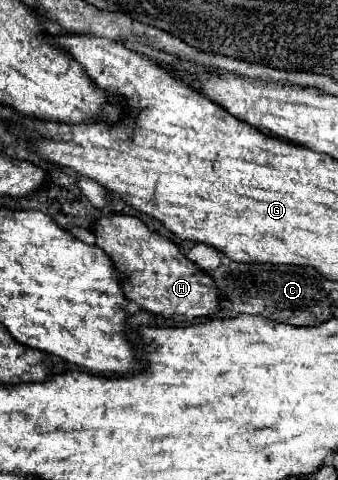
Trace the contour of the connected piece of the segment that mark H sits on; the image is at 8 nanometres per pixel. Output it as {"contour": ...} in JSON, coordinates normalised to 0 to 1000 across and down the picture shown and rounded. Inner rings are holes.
{"contour":[[[293,448],[269,481],[281,485],[281,510],[328,535],[370,619],[417,644],[506,669],[565,669],[648,648],[648,606],[630,581],[536,531],[500,498],[441,481],[417,456],[388,448]]]}

